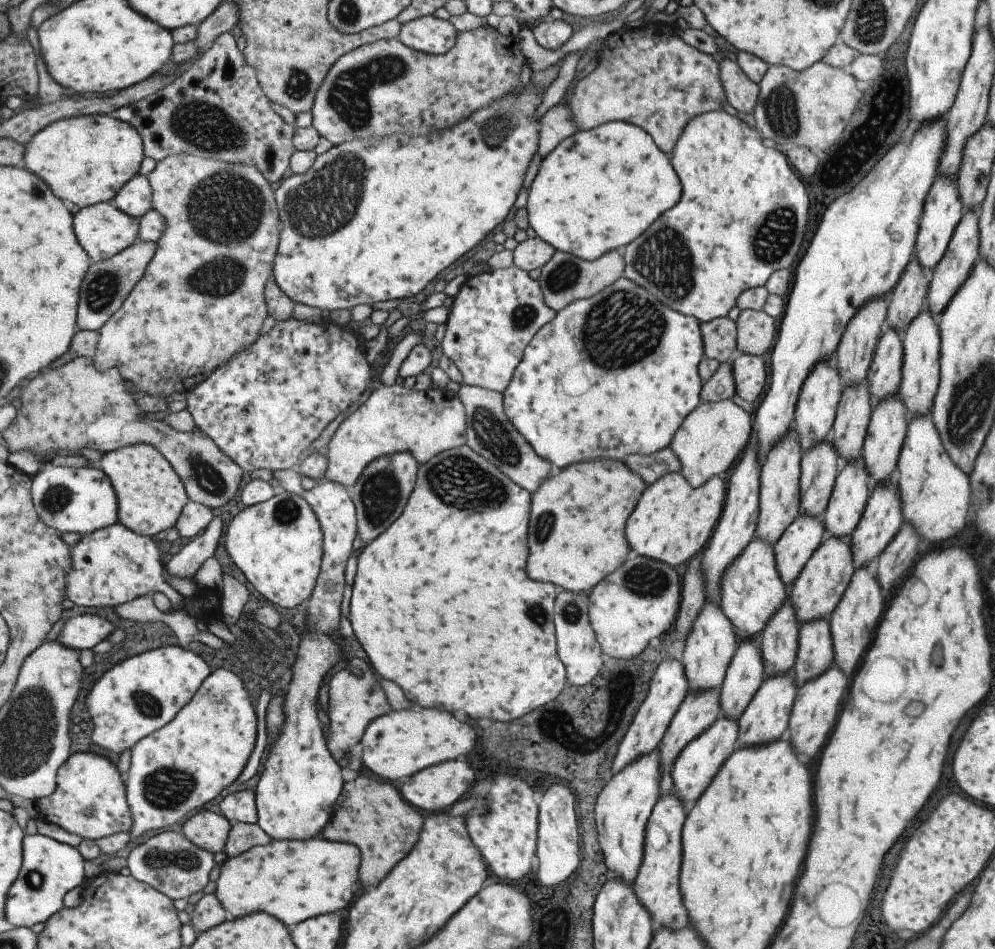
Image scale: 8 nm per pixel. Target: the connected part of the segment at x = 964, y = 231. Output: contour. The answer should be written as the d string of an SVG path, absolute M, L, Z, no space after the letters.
M976 209L964 210L957 226L953 229L941 260L928 273L928 287L925 310L929 315L941 314L955 291L963 284L971 269L979 260L978 251L978 216Z

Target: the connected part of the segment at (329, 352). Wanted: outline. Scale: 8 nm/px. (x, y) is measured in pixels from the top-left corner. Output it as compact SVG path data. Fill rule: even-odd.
M289 317L284 321L277 321L274 326L266 333L259 335L251 346L239 351L234 358L225 361L220 367L217 367L206 379L193 386L185 392L185 408L191 414L194 426L204 435L207 435L215 446L227 458L230 458L242 471L253 472L253 470L267 470L272 473L283 469L297 467L303 456L308 452L310 444L321 434L321 430L339 414L349 407L359 396L367 384L370 382L369 364L364 359L362 340L359 335L345 330L344 326L331 323L329 320L321 320L320 323L311 323L300 321Z

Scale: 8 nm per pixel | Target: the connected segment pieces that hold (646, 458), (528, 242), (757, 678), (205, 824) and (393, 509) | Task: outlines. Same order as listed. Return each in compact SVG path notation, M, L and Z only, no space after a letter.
M669 446L648 455L632 454L625 457L625 466L636 472L644 484L650 485L664 474L678 472L680 462Z
M528 238L518 242L512 250L513 265L524 271L541 268L556 250L540 238Z
M743 638L729 661L719 686L720 716L737 720L755 691L762 685L762 660L759 638Z
M203 809L183 822L181 834L195 846L215 854L224 848L230 825L222 814Z
M410 453L382 456L367 464L355 484L349 488L356 512L356 533L363 546L377 538L401 514L413 490L418 465Z

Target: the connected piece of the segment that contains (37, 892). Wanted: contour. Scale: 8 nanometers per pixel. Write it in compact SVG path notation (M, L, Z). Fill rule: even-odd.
M39 834L22 838L22 863L18 877L8 888L4 918L15 927L30 927L45 922L62 907L63 895L83 882L83 858L76 847Z

